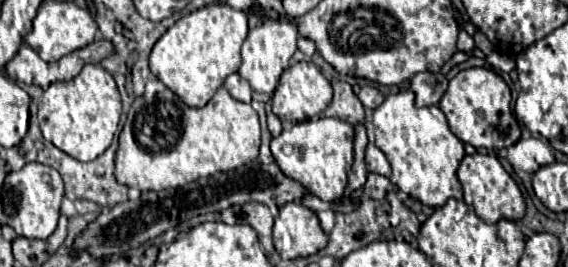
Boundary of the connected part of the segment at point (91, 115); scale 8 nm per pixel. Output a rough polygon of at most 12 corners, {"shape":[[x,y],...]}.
{"shape":[[85,65],[39,103],[43,137],[77,161],[113,141],[121,95]]}

